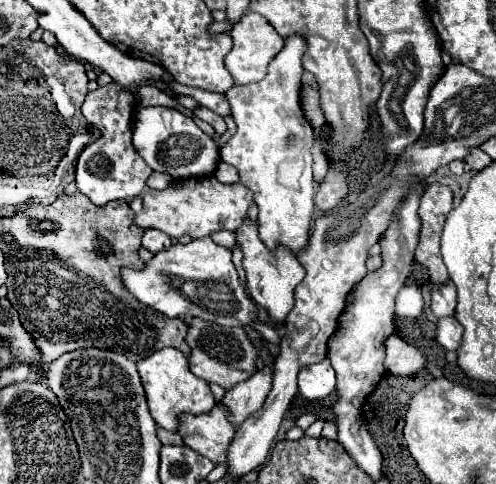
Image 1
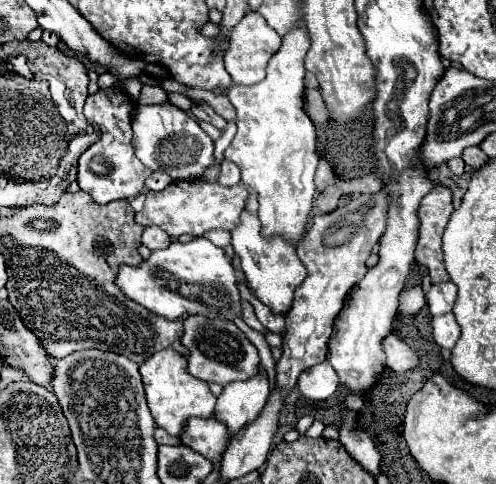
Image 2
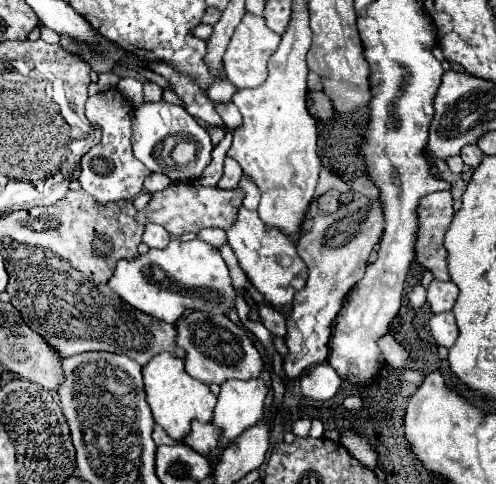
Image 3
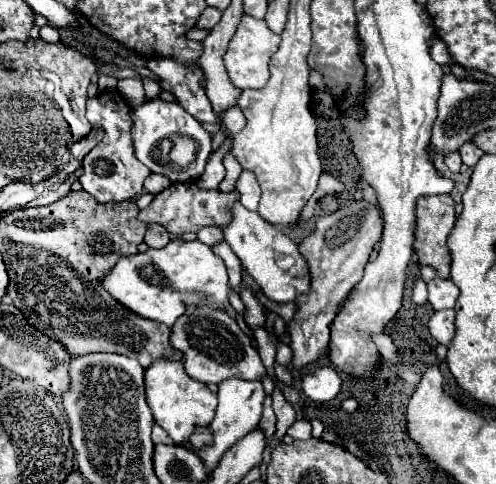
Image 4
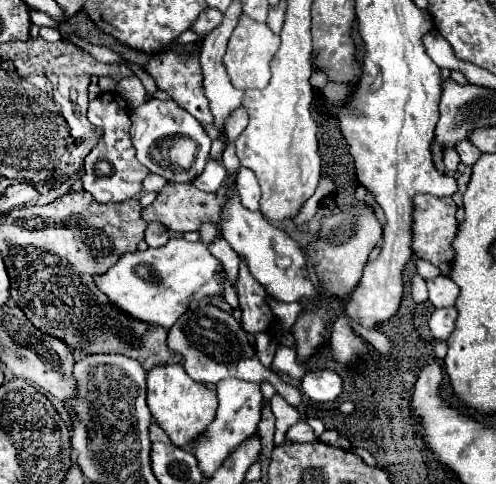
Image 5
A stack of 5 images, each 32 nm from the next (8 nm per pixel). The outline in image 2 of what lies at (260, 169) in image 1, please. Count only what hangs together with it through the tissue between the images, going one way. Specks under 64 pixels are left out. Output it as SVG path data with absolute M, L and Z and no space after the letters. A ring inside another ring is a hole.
M300 18L294 22L288 34L282 36L282 46L280 50L270 58L268 62L268 76L264 82L256 86L232 86L228 100L234 104L238 112L238 132L224 152L224 156L232 162L236 162L242 170L242 182L250 184L258 192L258 218L262 222L262 232L264 236L270 234L280 234L288 238L288 242L296 244L302 234L306 232L306 222L308 214L312 210L312 198L316 194L314 186L314 176L316 176L316 166L318 166L318 156L316 156L316 128L310 116L304 112L304 56L310 48L310 32L306 26L306 20Z

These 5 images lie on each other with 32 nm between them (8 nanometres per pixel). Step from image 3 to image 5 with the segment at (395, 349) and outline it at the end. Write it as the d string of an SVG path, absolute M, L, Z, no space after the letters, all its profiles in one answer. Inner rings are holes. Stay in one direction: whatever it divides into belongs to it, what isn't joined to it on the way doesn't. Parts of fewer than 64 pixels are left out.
M357 321L352 322L352 326L355 332L362 335L364 340L368 340L374 348L378 348L380 352L390 352L390 340L382 334L382 332L374 332L374 330L368 330L368 328L362 327Z

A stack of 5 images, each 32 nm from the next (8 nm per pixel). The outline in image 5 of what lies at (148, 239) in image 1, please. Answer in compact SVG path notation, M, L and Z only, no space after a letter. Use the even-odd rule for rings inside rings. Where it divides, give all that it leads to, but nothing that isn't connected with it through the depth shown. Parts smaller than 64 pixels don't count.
M150 222L148 224L148 228L146 228L146 242L148 242L148 246L152 246L152 248L160 248L160 246L164 246L166 242L168 242L168 230L160 224L160 222Z

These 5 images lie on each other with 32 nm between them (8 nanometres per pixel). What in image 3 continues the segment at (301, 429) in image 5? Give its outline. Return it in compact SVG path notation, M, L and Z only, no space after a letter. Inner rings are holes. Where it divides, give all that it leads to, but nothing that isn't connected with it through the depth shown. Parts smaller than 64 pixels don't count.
M300 418L292 426L292 434L296 434L298 438L306 438L308 436L309 430L311 428L311 419Z

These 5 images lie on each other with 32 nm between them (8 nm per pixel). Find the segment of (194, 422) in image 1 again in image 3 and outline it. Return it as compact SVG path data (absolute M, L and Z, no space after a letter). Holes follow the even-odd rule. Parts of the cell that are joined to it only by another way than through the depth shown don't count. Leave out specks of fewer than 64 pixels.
M192 424L192 432L186 436L184 444L188 444L198 454L206 454L218 444L218 430L210 424Z

